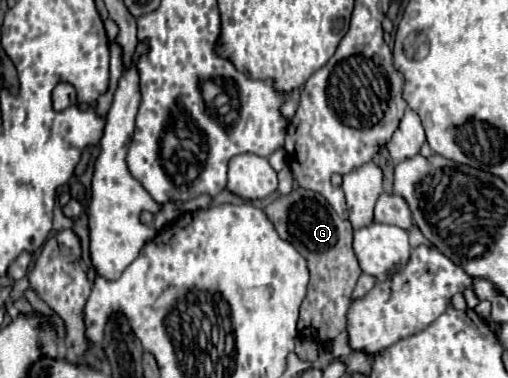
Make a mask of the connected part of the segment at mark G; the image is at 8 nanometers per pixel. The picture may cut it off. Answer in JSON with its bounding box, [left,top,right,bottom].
[263,188,361,342]

